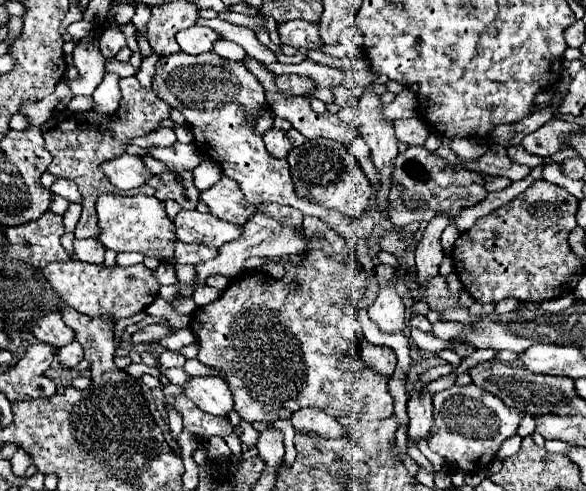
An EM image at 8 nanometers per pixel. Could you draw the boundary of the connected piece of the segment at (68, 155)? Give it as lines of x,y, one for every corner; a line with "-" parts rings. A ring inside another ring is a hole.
136,76
130,78
120,78
118,82
122,98
120,106
126,110
126,116
120,118
116,114
102,114
98,110
88,110
88,112
76,112
68,114
62,122
58,122
54,128
44,132
46,140
46,150
52,154
52,164
48,166
46,172
50,172
54,178
66,178
76,182
80,194
84,196
84,210
76,226
76,238
98,238
98,218
94,210
94,202
102,194
126,194
124,190
118,190
116,186
110,184
108,176
100,170
100,166
112,158
118,158
120,152
126,152
126,144
132,142
136,136
146,136
154,130
162,128
162,122
170,118
170,106
160,100
150,88
142,88

